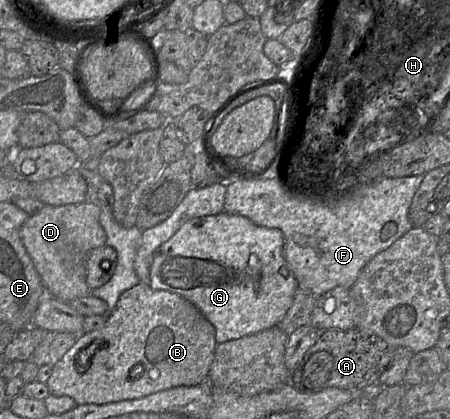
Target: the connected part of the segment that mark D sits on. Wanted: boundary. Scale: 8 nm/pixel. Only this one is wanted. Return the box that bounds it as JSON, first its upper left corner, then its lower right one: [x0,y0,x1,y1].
[20,202,107,302]

